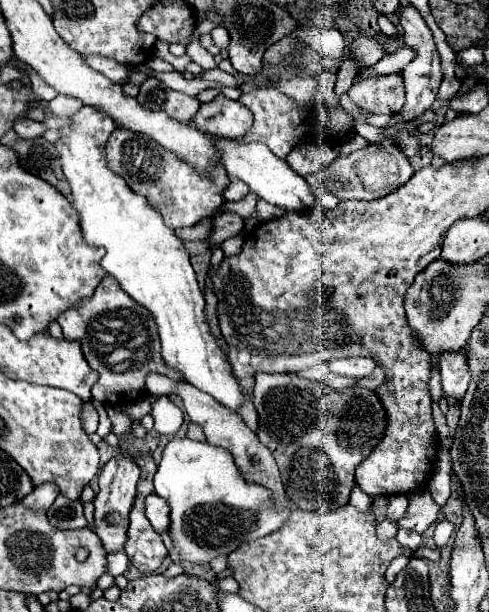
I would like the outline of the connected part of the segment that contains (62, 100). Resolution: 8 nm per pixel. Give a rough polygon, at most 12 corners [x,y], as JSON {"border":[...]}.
{"border":[[68,95],[50,101],[52,117],[68,117],[82,103]]}

